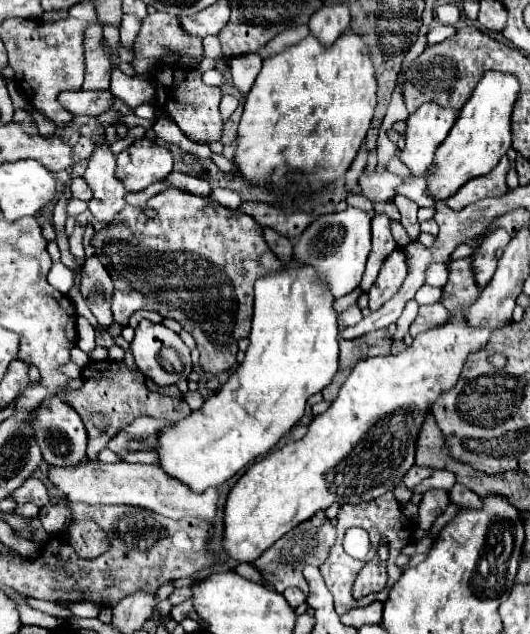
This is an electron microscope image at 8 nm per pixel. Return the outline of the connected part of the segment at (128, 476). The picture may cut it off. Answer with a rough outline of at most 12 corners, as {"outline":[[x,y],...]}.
{"outline":[[157,464],[49,468],[71,500],[211,522],[219,490],[195,494]]}

